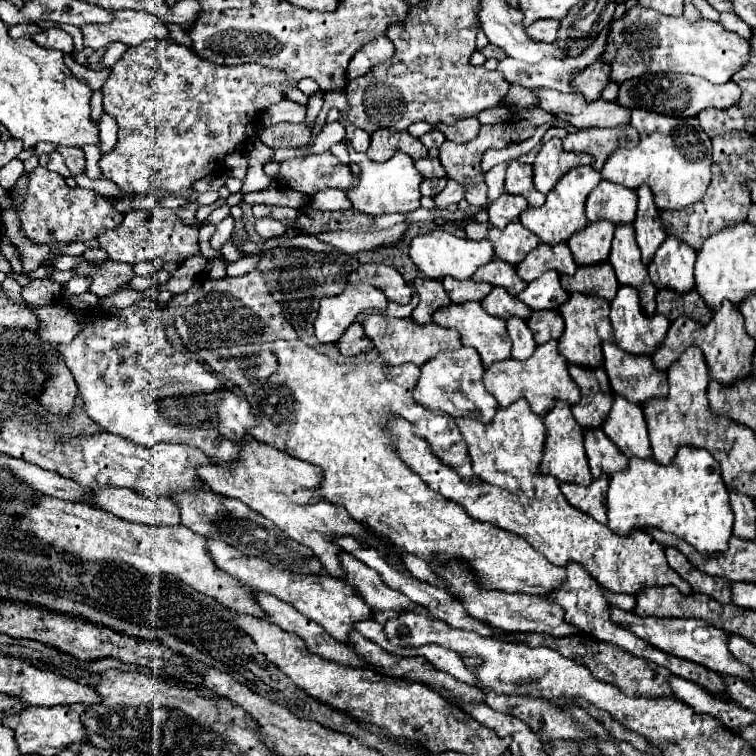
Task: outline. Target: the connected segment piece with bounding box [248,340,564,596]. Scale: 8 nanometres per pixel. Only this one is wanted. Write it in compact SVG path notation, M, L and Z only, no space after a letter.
M274 340L272 354L278 358L278 370L254 394L258 424L248 428L248 434L298 460L320 466L324 474L316 492L322 498L344 506L354 520L422 560L466 560L484 588L490 590L500 588L504 592L544 596L564 578L564 570L550 564L522 536L488 522L476 522L460 504L428 488L416 472L400 462L390 436L380 426L386 414L410 420L414 432L426 438L440 460L454 466L466 480L474 478L466 446L452 416L442 410L428 410L412 400L412 386L420 376L416 364L388 366L370 362L364 354L336 362L302 340Z

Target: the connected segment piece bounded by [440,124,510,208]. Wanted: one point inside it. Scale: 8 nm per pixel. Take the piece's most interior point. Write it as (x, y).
(461, 159)

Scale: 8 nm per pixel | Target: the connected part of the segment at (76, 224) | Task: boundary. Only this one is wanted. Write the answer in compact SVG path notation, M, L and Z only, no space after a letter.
M38 166L32 172L28 184L28 198L24 198L24 206L16 208L22 220L22 230L36 244L48 244L52 240L58 242L86 242L100 236L104 230L116 228L122 222L122 214L112 208L112 204L94 190L86 188L70 188L58 172Z

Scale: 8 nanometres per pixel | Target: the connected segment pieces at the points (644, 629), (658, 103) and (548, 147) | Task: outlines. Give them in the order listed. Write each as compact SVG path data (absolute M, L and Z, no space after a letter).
M612 606L610 610L610 618L614 624L620 624L622 628L628 628L630 632L634 632L636 636L640 636L642 640L650 642L654 648L678 656L678 658L686 658L690 662L702 664L714 672L722 672L722 674L732 674L738 678L748 680L748 670L744 670L744 666L740 666L740 662L736 662L736 658L732 658L732 654L728 654L728 648L724 646L724 630L710 626L708 622L700 622L696 618L656 618L656 616L636 616L632 612L624 612L616 606Z
M642 74L640 78L630 78L620 82L616 104L624 108L640 108L648 112L658 112L674 118L696 116L704 108L728 108L740 98L740 88L732 80L726 84L712 84L700 76L690 74Z
M552 138L542 146L542 150L536 154L536 162L532 164L534 168L534 186L542 194L546 194L560 174L566 174L568 168L580 166L580 164L590 164L592 156L588 154L576 154L576 152L566 152L562 148L560 138Z

